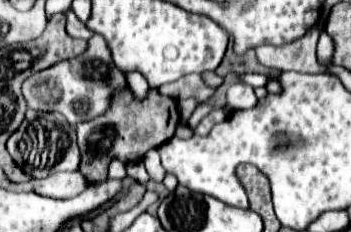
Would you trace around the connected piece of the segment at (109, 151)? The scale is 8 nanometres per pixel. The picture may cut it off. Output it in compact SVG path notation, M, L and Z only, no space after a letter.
M128 86L118 90L106 114L76 126L78 146L82 152L82 162L80 162L82 174L86 176L88 182L100 182L106 178L108 162L112 158L118 158L124 164L142 160L150 148L158 148L174 136L178 120L180 114L176 108L176 100L172 96L162 96L158 90L150 88L146 98L140 100L134 96L134 92Z

